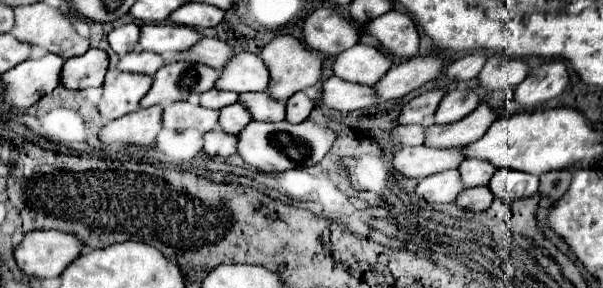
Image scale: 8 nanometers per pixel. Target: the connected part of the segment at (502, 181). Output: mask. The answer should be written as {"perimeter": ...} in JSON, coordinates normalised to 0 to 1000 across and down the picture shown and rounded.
{"perimeter":[[[824,590],[811,632],[811,653],[821,674],[821,688],[861,694],[891,674],[894,618],[854,590]]]}

